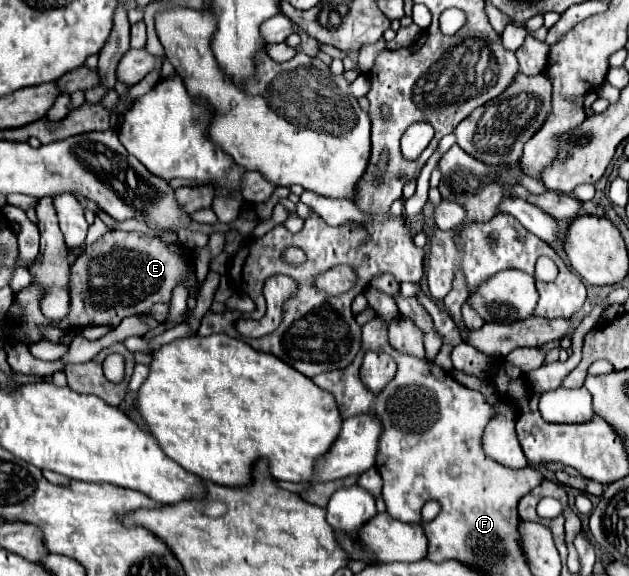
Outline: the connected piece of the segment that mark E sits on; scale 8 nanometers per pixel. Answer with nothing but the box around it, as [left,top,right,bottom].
[16,230,196,344]

